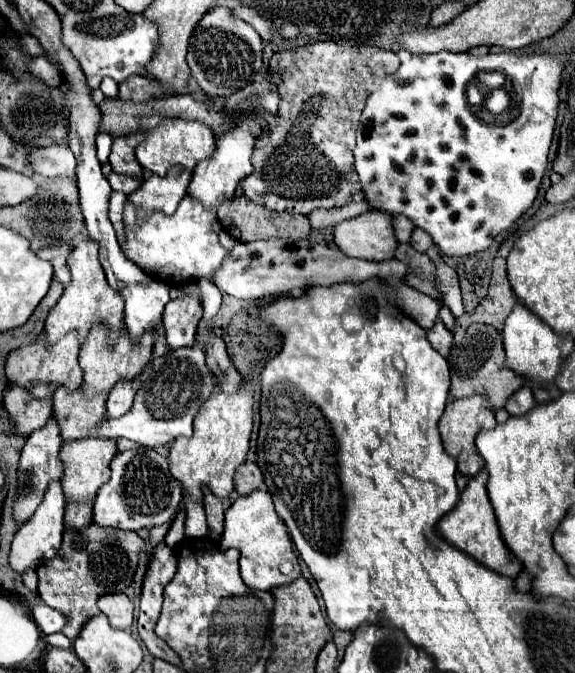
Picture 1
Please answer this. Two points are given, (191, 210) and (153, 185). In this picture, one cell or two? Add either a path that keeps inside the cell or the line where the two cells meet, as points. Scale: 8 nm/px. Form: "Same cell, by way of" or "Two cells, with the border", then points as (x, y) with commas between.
Two cells, with the border (127, 202), (140, 209), (140, 212), (144, 214), (161, 212), (171, 216), (177, 211), (181, 199), (187, 194)

